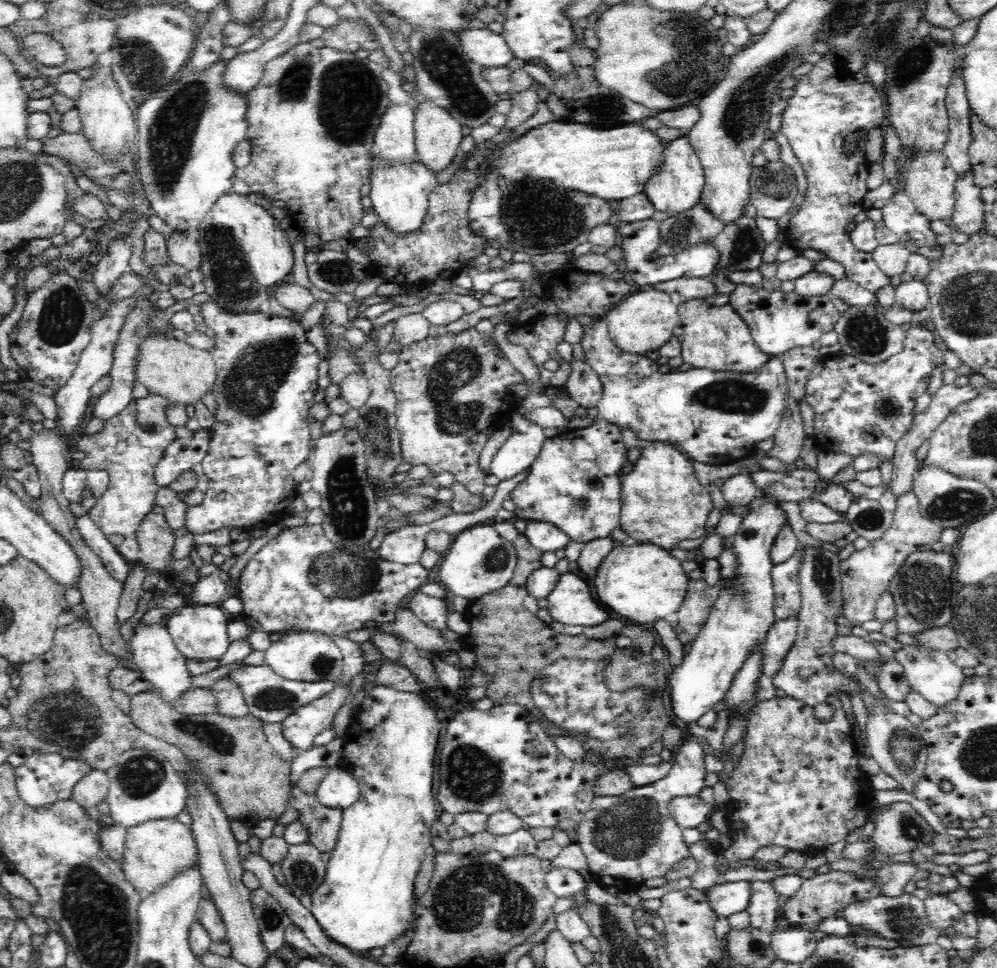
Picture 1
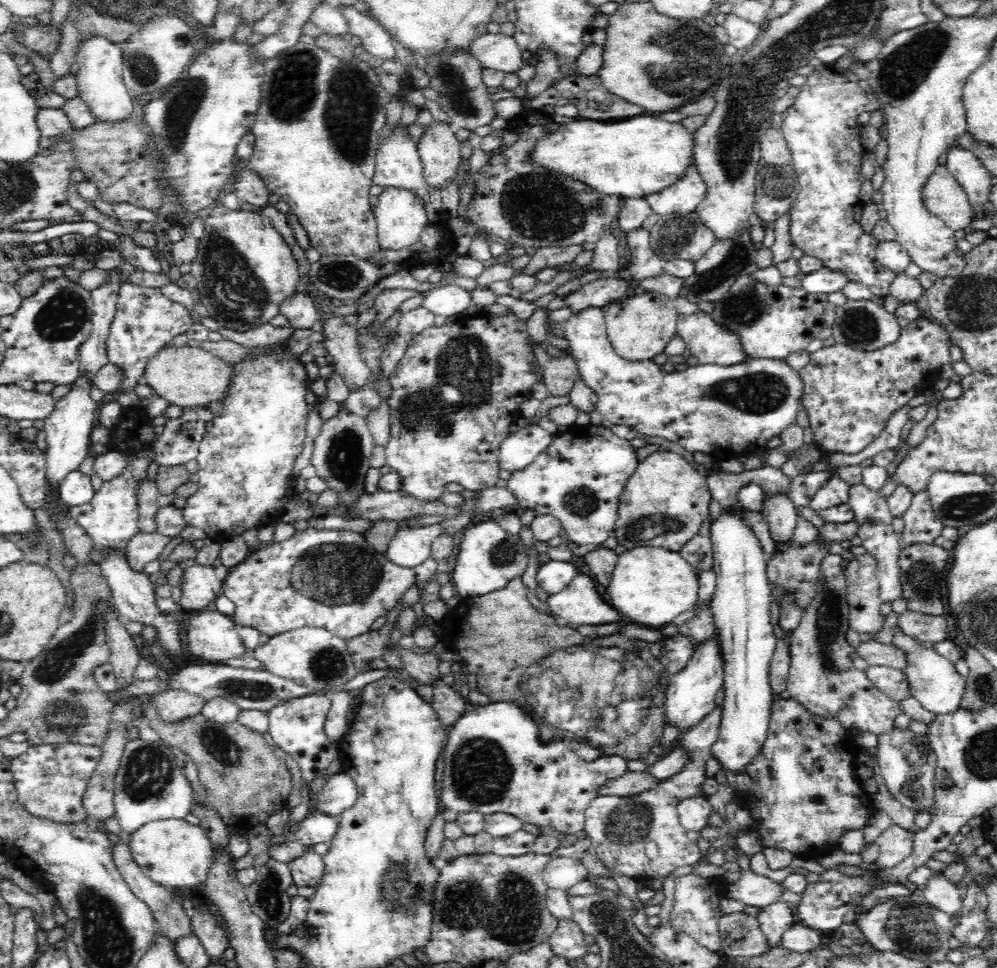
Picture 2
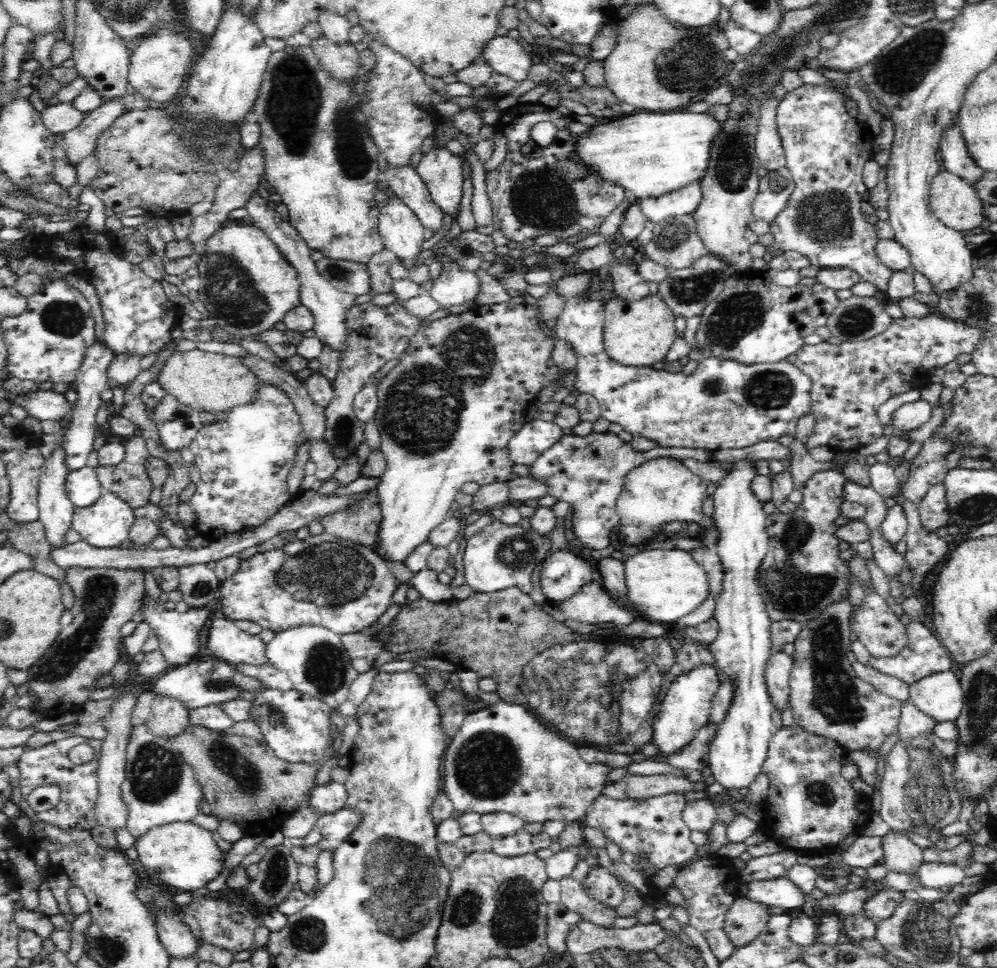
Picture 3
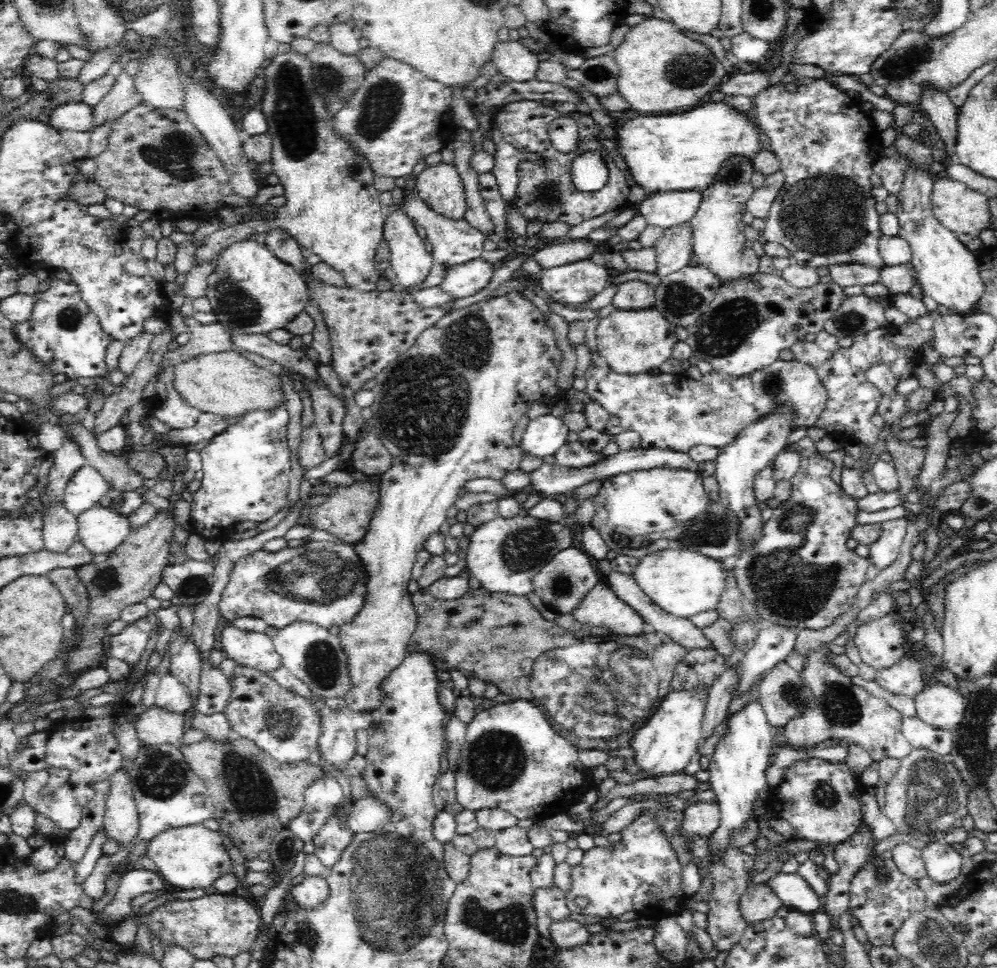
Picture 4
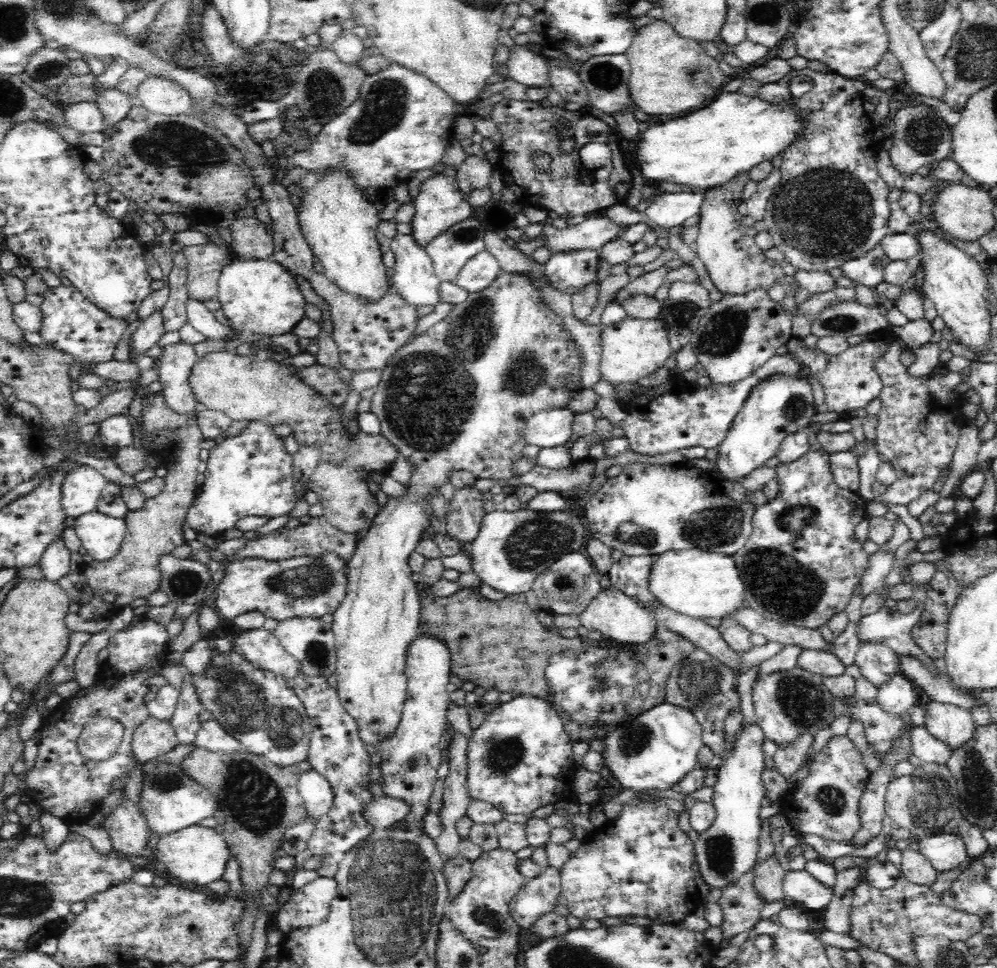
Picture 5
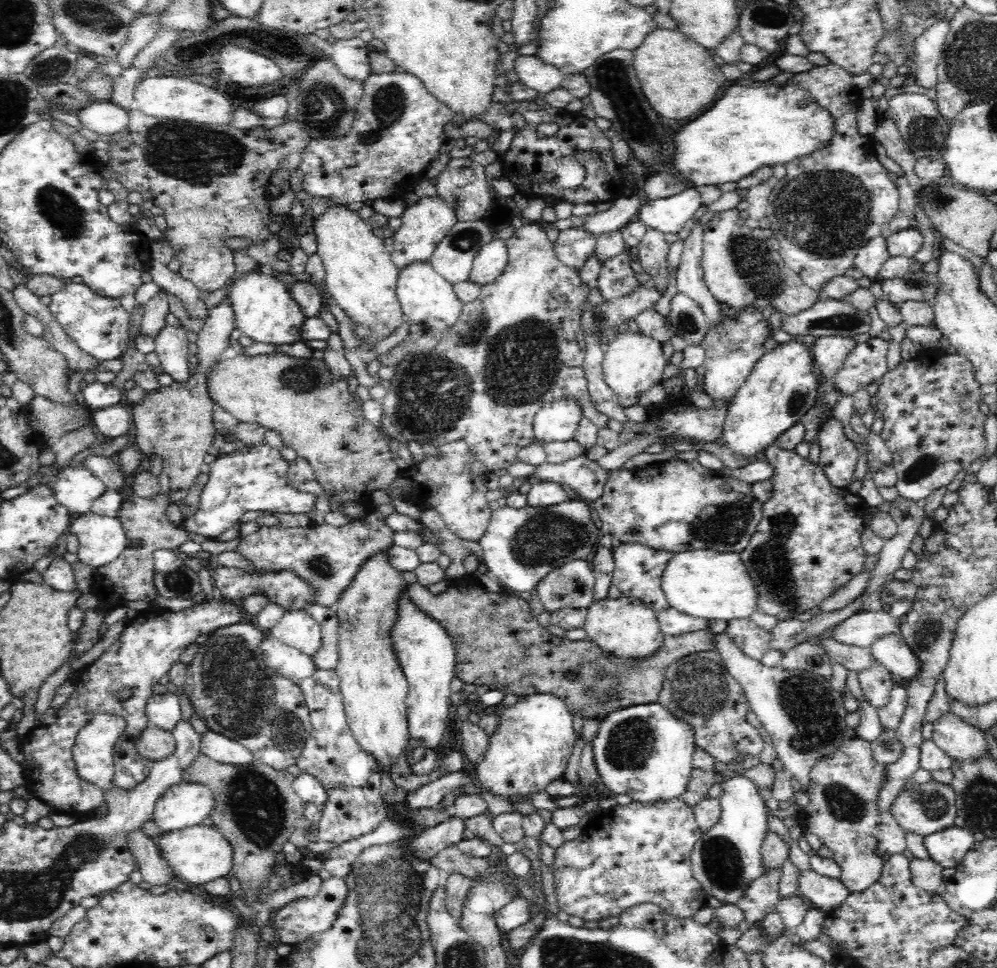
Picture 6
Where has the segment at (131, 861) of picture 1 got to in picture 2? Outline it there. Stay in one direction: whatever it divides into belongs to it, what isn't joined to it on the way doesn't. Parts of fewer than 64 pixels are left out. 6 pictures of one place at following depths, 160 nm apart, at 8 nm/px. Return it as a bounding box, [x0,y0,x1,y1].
[129,819,214,891]

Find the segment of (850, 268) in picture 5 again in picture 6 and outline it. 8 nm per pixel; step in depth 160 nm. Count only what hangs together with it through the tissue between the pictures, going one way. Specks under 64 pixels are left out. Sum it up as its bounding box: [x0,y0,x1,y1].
[854,237,891,281]

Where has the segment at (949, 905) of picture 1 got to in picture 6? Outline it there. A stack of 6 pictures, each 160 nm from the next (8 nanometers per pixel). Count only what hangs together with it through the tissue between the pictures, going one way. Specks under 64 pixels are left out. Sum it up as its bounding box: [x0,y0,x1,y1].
[924,825,978,869]

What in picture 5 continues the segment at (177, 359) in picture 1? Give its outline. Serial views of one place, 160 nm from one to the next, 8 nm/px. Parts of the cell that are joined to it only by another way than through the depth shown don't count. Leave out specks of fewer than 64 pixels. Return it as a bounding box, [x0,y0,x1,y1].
[189,352,397,533]

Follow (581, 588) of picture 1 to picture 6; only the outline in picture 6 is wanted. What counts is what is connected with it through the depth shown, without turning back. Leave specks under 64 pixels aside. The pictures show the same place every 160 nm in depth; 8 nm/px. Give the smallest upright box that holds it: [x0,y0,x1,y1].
[583,596,665,660]

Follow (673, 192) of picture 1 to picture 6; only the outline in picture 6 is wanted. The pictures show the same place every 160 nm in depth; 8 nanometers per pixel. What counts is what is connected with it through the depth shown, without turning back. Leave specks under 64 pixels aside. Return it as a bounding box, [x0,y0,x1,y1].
[635,186,700,237]

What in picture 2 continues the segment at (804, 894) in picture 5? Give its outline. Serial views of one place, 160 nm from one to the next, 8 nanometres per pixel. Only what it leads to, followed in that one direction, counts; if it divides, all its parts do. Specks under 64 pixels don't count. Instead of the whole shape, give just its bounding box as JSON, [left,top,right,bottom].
[724,857,784,906]

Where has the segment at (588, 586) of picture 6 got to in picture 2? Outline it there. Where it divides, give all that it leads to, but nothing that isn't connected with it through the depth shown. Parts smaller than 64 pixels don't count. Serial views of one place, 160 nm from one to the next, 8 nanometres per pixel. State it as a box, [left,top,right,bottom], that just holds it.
[536,559,578,595]

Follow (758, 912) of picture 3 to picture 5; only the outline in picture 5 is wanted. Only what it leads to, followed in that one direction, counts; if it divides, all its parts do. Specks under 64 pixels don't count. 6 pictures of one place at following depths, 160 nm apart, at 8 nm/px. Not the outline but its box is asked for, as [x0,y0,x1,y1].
[752,856,787,904]

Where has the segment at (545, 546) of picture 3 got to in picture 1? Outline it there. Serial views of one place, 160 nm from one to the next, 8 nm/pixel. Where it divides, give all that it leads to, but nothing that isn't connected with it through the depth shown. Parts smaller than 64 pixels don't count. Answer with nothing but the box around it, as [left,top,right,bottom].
[438,522,517,600]

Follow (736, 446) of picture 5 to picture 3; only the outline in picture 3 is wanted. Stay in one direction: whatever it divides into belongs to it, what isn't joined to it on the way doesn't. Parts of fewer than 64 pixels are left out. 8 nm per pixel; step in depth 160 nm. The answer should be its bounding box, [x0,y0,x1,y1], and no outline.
[707,458,775,792]

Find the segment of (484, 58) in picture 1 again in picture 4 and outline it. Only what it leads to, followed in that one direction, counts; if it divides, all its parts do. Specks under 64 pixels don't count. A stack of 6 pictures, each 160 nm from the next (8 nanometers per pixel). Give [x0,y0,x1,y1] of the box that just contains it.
[492,41,540,82]

